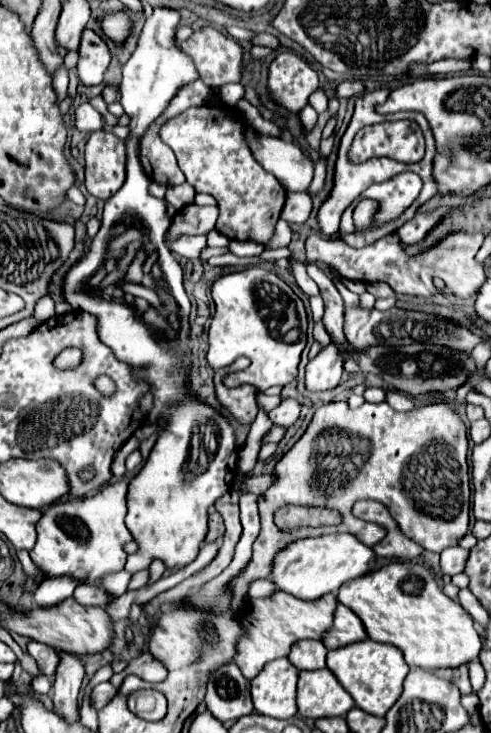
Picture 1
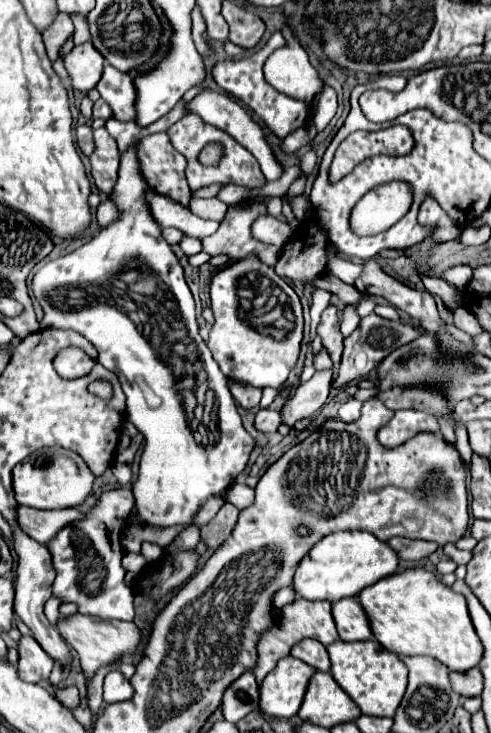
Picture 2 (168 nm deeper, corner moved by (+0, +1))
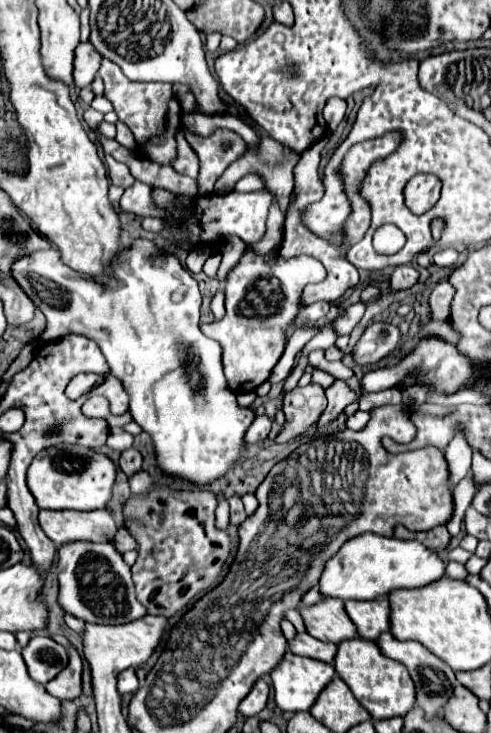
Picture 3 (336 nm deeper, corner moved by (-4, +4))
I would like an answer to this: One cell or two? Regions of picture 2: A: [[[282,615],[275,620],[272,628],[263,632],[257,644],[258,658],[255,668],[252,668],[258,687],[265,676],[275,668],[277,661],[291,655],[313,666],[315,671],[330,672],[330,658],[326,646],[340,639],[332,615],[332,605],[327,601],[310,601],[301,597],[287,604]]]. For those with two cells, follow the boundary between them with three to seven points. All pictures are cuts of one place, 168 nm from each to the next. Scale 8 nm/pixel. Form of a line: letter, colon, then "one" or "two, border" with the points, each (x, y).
A: two, border (325, 646), (317, 639), (308, 637), (295, 643), (289, 650), (290, 654)

